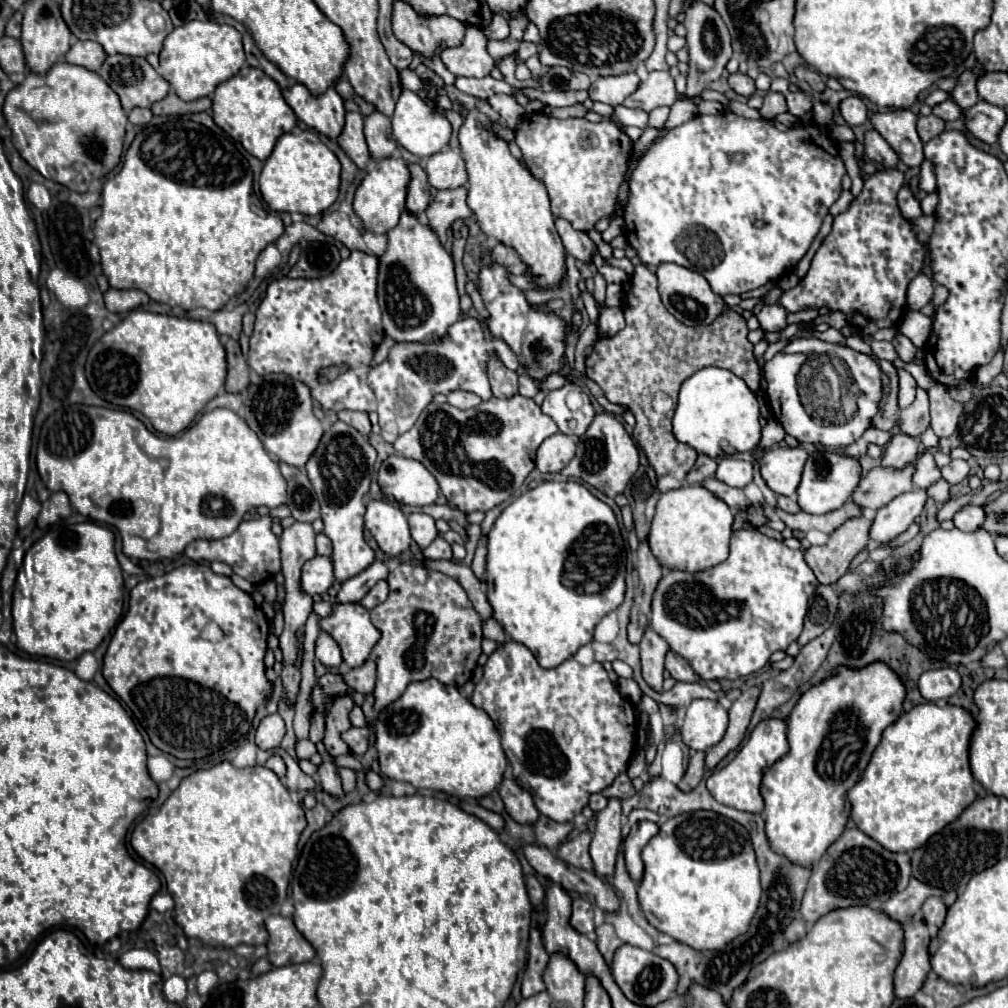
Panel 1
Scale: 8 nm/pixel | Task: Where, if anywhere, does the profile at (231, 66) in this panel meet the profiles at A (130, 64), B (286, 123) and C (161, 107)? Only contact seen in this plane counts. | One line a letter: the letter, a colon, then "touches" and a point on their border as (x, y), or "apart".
A: touches (164, 79)
B: touches (228, 79)
C: touches (188, 100)

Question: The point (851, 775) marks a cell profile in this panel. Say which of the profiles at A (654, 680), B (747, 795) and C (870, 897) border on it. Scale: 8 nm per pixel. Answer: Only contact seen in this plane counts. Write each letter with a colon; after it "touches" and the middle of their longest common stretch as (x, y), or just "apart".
A: apart
B: touches (773, 762)
C: touches (829, 846)

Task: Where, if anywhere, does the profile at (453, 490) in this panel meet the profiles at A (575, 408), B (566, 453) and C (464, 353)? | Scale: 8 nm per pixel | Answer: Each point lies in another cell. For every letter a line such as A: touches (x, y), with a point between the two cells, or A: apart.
A: touches (549, 417)
B: touches (539, 446)
C: touches (415, 422)

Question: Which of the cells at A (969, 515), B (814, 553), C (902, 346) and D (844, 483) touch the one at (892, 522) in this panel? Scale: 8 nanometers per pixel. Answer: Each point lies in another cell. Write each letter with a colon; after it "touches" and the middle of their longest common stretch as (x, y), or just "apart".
A: apart
B: touches (868, 531)
C: apart
D: apart

